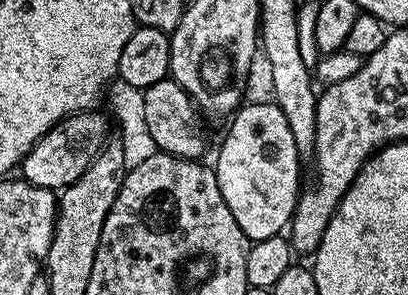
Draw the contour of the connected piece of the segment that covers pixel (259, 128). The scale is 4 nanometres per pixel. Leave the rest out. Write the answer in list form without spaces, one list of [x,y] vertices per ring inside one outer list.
[[[272,100],[257,101],[254,105],[242,104],[229,122],[229,134],[217,153],[215,164],[219,191],[223,191],[223,199],[227,207],[231,207],[231,215],[235,215],[235,223],[243,227],[250,242],[271,239],[293,220],[303,185],[302,154],[295,147],[287,118]]]

